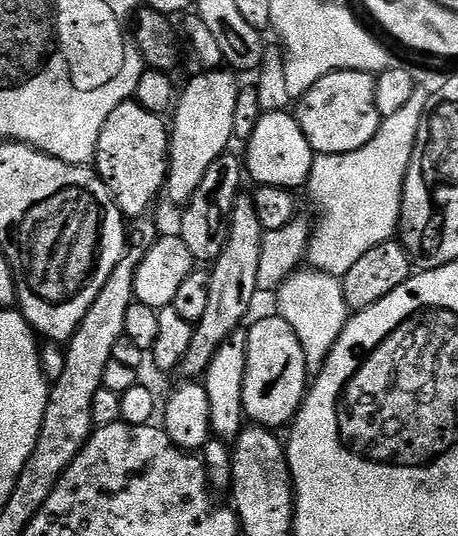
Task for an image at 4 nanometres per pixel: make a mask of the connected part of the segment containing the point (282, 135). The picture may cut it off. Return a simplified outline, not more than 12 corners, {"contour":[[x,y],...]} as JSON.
{"contour":[[263,113],[244,150],[258,186],[305,187],[316,157],[297,117]]}

